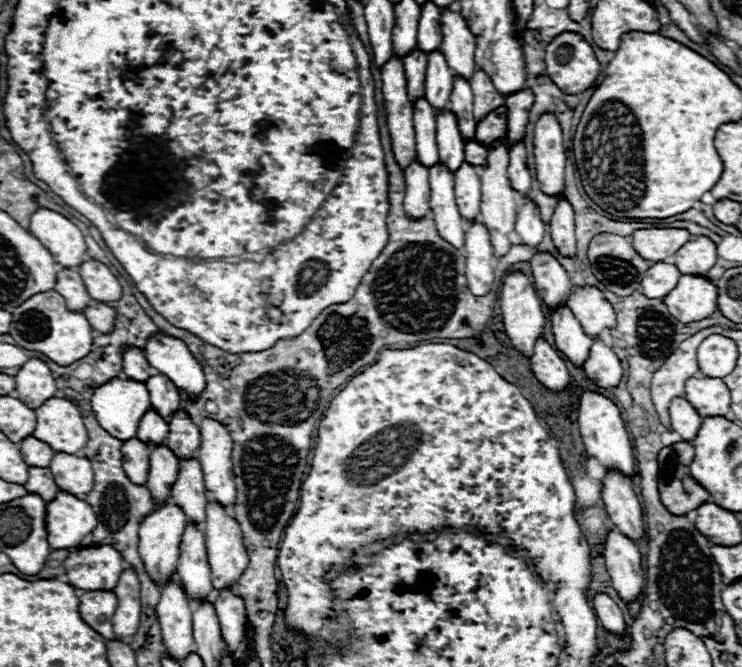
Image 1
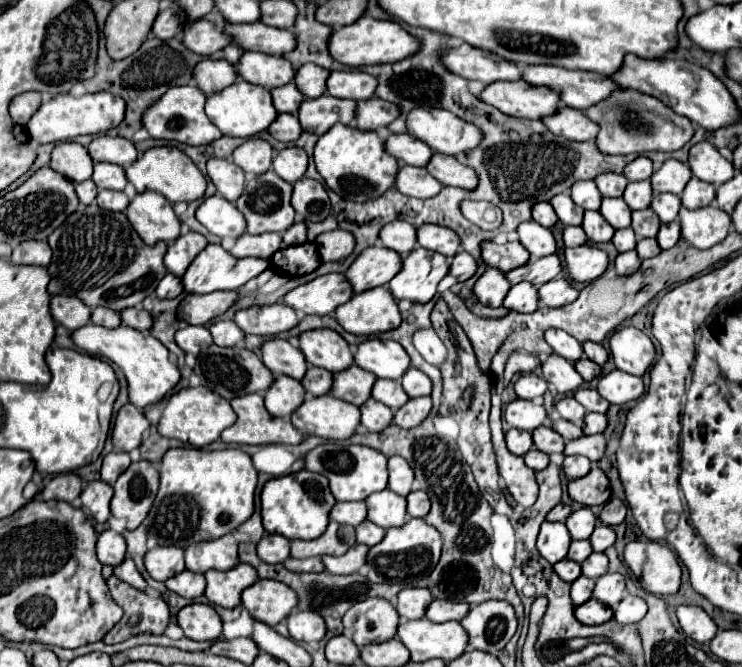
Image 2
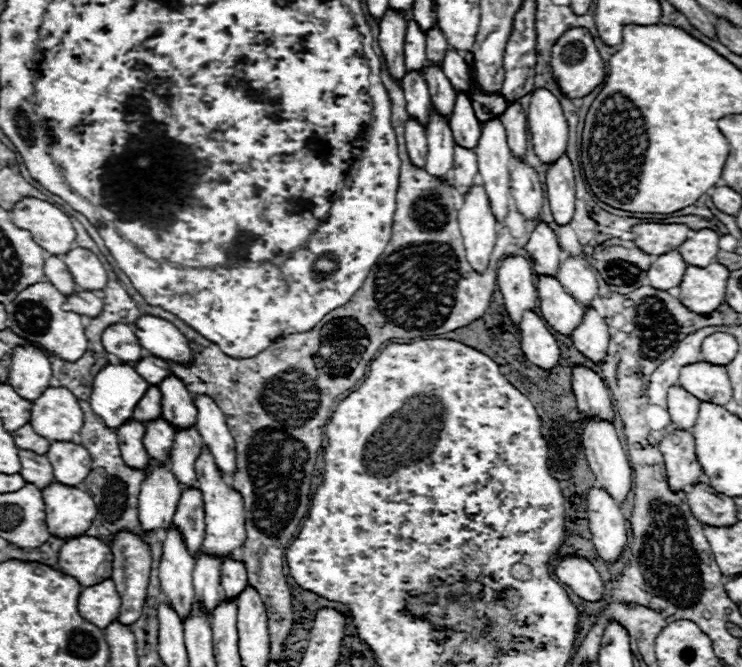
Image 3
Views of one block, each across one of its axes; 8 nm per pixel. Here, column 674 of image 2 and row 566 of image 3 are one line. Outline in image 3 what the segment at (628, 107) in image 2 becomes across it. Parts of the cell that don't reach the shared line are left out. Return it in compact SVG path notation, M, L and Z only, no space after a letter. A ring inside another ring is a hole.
M126 532L116 534L114 540L110 542L110 548L112 548L112 554L114 554L112 580L116 584L116 592L120 594L120 600L122 600L118 622L130 626L130 624L134 624L140 618L142 608L144 608L144 602L146 602L146 588L148 588L150 562L152 562L150 548L138 536L132 536L132 534L126 534Z

